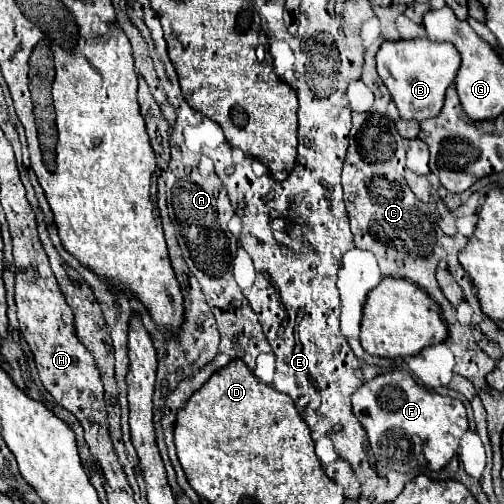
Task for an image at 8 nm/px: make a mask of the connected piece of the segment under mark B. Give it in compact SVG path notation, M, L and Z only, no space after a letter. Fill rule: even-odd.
M428 37L420 39L398 39L384 41L378 51L378 75L388 87L402 119L424 121L436 117L444 105L444 91L452 85L460 57L454 45L430 41Z

